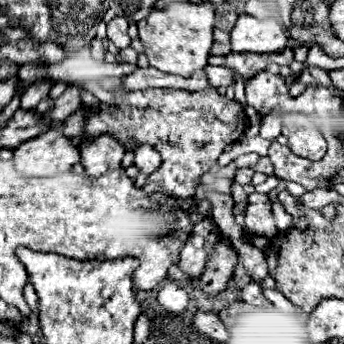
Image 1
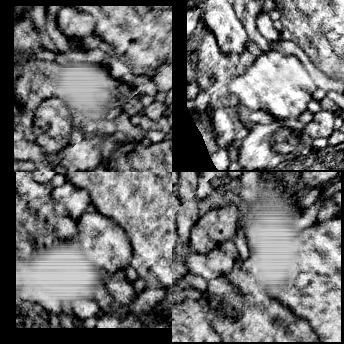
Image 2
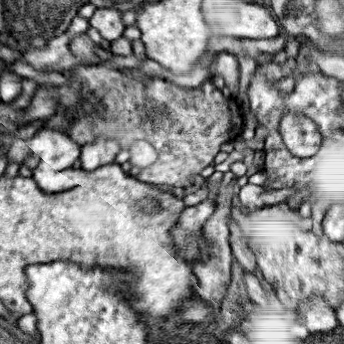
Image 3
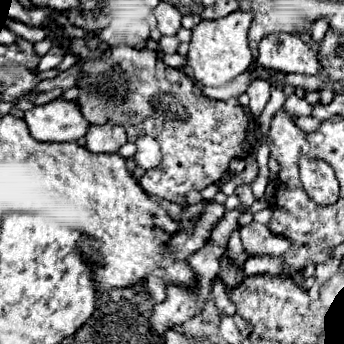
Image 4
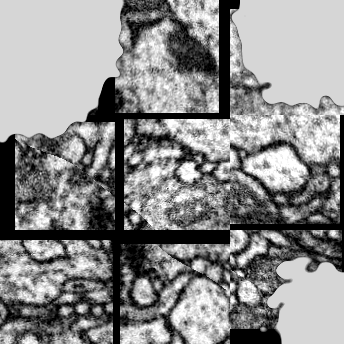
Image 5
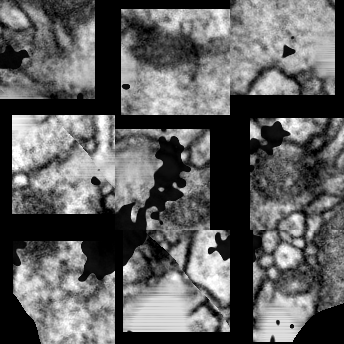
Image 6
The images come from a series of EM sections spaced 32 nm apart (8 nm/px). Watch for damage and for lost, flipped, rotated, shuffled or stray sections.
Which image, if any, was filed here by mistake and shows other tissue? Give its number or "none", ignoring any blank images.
none

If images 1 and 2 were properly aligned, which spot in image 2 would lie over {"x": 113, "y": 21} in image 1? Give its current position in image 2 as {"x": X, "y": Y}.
{"x": 318, "y": 136}

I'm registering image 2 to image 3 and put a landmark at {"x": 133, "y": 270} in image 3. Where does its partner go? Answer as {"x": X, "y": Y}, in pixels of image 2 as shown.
{"x": 270, "y": 293}

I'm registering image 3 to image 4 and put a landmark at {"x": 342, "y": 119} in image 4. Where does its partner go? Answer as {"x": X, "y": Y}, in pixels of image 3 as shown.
{"x": 311, "y": 70}

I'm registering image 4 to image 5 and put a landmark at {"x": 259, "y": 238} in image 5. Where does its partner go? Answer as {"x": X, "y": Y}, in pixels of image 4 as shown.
{"x": 112, "y": 37}

